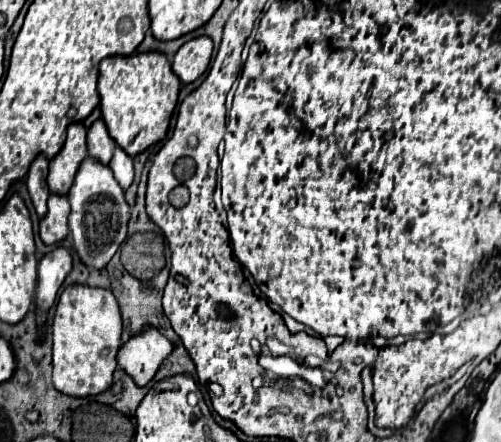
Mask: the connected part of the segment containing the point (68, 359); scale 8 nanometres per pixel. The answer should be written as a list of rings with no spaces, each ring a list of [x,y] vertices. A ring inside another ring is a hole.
[[[88,285],[68,287],[56,305],[52,321],[54,343],[54,387],[68,397],[92,397],[104,393],[112,385],[112,375],[118,367],[116,355],[122,345],[122,317],[116,297],[106,289]]]

